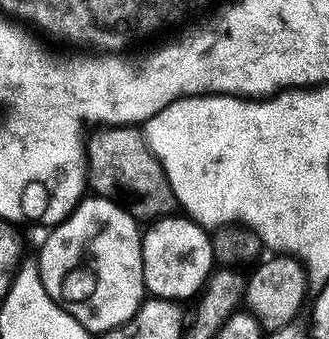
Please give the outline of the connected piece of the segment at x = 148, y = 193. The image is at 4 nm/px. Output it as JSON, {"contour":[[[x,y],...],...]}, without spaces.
{"contour":[[[128,125],[102,127],[97,131],[99,133],[91,141],[89,138],[85,142],[85,168],[89,188],[99,197],[117,201],[139,222],[153,223],[171,216],[176,209],[174,192],[164,167],[146,142],[145,132]]]}

